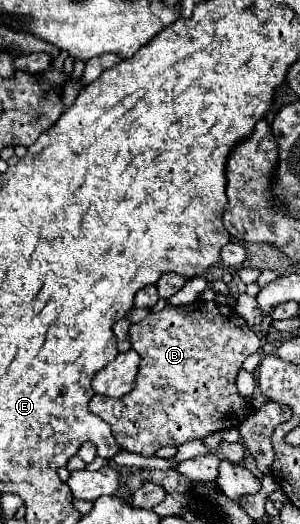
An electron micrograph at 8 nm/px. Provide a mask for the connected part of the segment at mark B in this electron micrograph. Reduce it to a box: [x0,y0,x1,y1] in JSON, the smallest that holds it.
[90,301,260,457]

